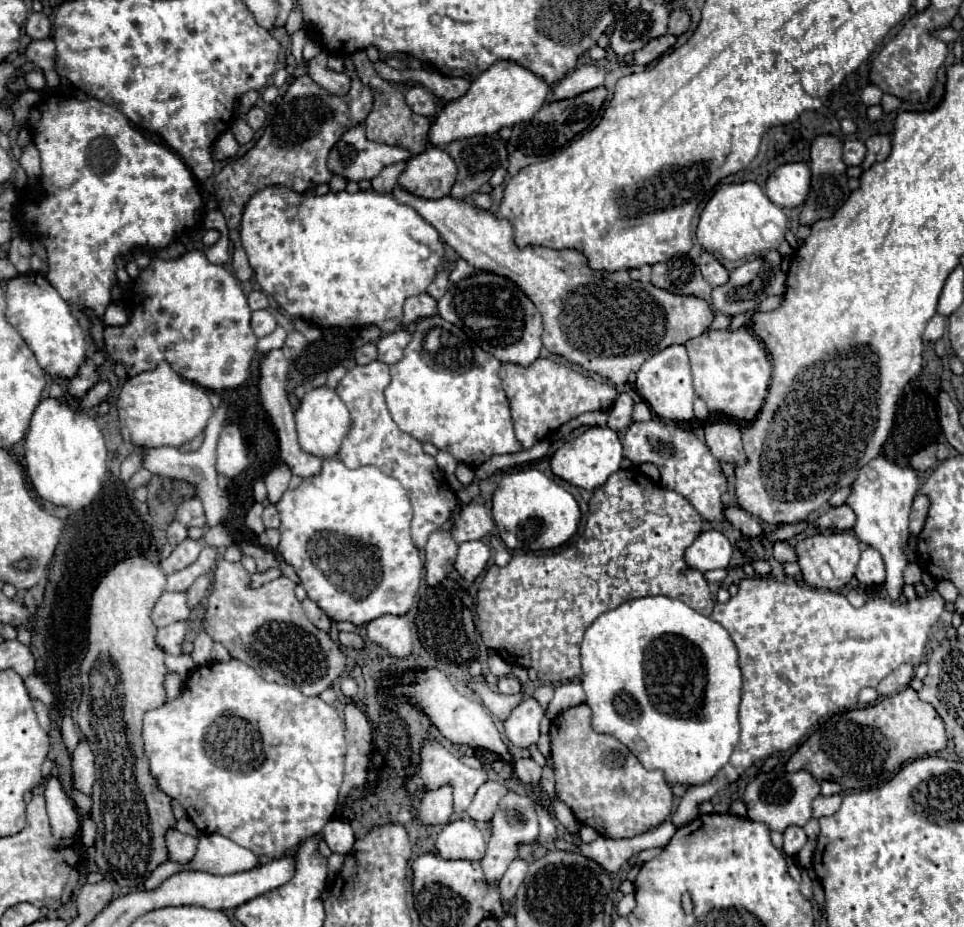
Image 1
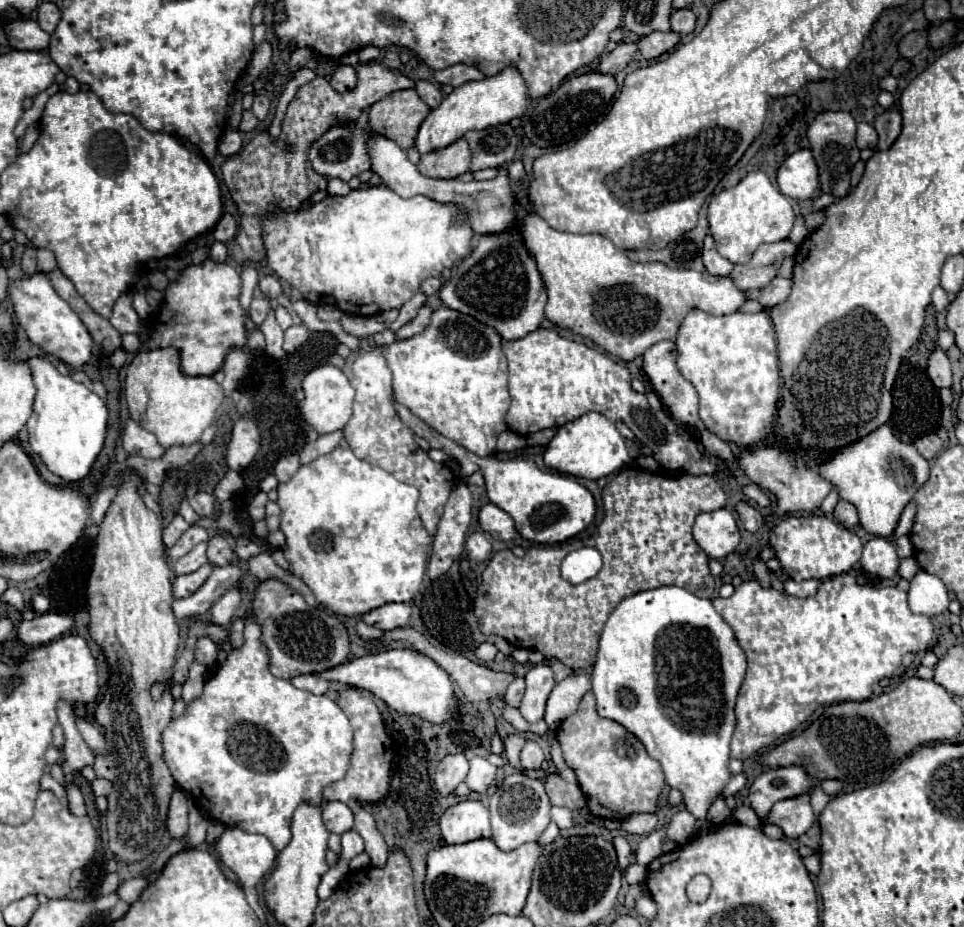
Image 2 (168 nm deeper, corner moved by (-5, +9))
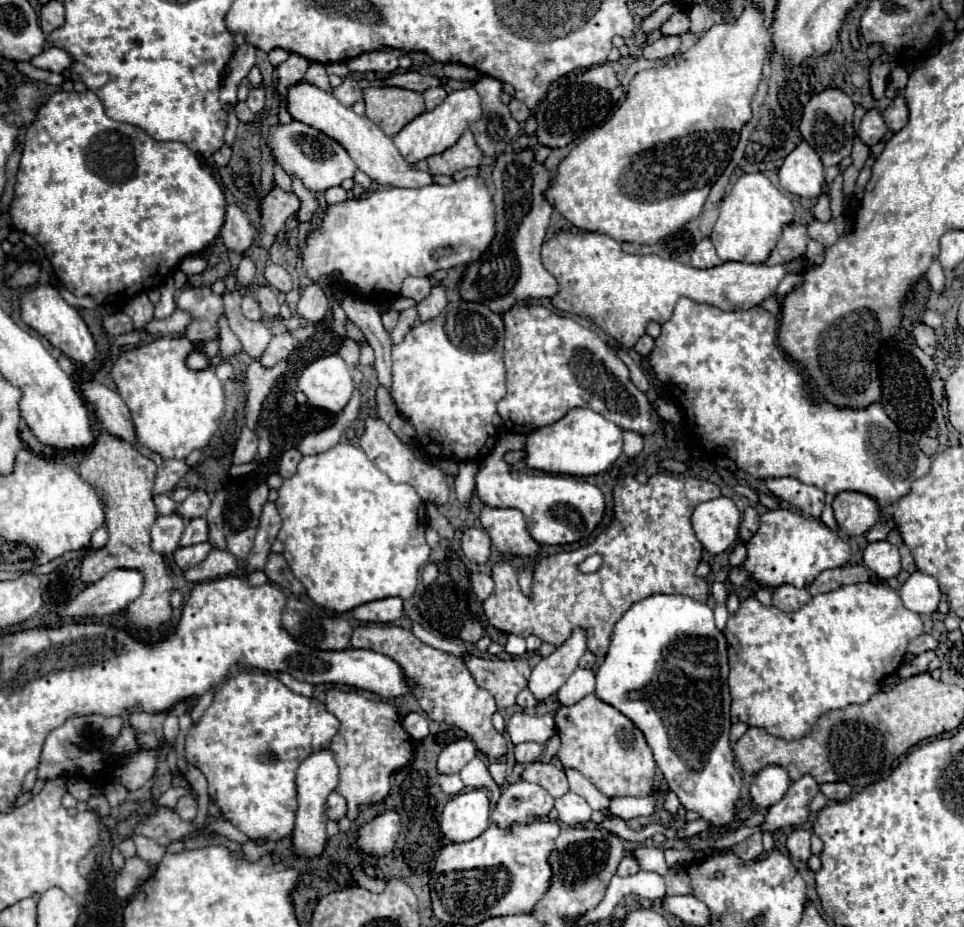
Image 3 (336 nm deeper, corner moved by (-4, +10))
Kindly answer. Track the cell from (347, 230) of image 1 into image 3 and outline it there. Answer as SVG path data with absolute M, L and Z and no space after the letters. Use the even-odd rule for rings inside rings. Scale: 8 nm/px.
M465 177L451 185L425 185L419 189L377 189L361 199L347 199L337 205L329 205L323 225L315 227L305 245L303 265L307 275L315 281L321 275L339 271L341 277L355 285L355 291L363 297L389 295L395 297L401 291L401 283L409 275L427 277L437 269L451 269L477 261L491 245L495 237L495 203L483 177Z

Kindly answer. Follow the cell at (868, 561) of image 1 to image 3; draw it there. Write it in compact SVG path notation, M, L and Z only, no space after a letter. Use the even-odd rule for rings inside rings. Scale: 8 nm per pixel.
M877 541L877 543L869 543L863 551L863 561L865 565L877 573L881 579L891 579L897 577L897 573L901 571L901 559L899 559L899 551L895 545L887 543L887 541Z

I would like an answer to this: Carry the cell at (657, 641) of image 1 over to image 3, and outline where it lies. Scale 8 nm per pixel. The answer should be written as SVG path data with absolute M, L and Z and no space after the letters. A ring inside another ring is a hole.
M651 595L639 603L635 603L615 625L613 629L613 637L611 637L611 647L605 655L605 661L603 665L599 667L597 671L597 687L595 687L595 693L599 695L599 699L603 699L605 703L613 705L615 709L619 709L623 715L627 715L645 735L653 755L655 755L655 761L659 765L659 769L663 771L663 777L667 779L667 785L669 789L679 797L681 805L689 811L695 811L699 813L699 817L703 821L709 823L709 829L711 833L717 833L717 831L725 831L733 819L735 819L735 803L739 799L739 791L741 791L741 775L739 771L735 769L735 759L733 759L733 749L729 745L729 729L731 729L731 721L729 721L729 705L731 705L731 695L729 695L729 685L727 685L727 675L729 675L729 661L727 661L727 641L725 641L725 635L715 627L715 621L713 621L713 611L705 605L705 603L697 603L693 601L691 597L685 597L685 595ZM677 655L675 659L683 659L681 661L687 661L687 667L689 667L689 673L683 675L683 667L681 669L673 669L669 671L669 667L665 667L667 659Z

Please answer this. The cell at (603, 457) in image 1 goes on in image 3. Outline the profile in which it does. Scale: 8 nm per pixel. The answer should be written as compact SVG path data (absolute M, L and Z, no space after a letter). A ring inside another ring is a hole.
M579 407L567 411L559 421L539 427L527 435L525 441L525 465L529 469L539 469L545 473L561 473L561 475L597 475L607 471L617 457L623 453L623 437L621 429L607 421L603 415Z

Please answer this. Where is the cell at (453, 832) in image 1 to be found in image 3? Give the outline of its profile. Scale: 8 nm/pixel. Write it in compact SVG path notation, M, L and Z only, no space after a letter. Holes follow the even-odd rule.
M483 789L455 795L441 813L441 831L453 841L471 841L489 827L489 797Z

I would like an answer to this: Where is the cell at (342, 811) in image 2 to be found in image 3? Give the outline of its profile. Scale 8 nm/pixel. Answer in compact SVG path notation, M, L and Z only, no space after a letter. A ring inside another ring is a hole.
M333 791L327 799L327 817L333 821L339 821L341 817L345 817L345 813L347 813L345 799L337 791Z

